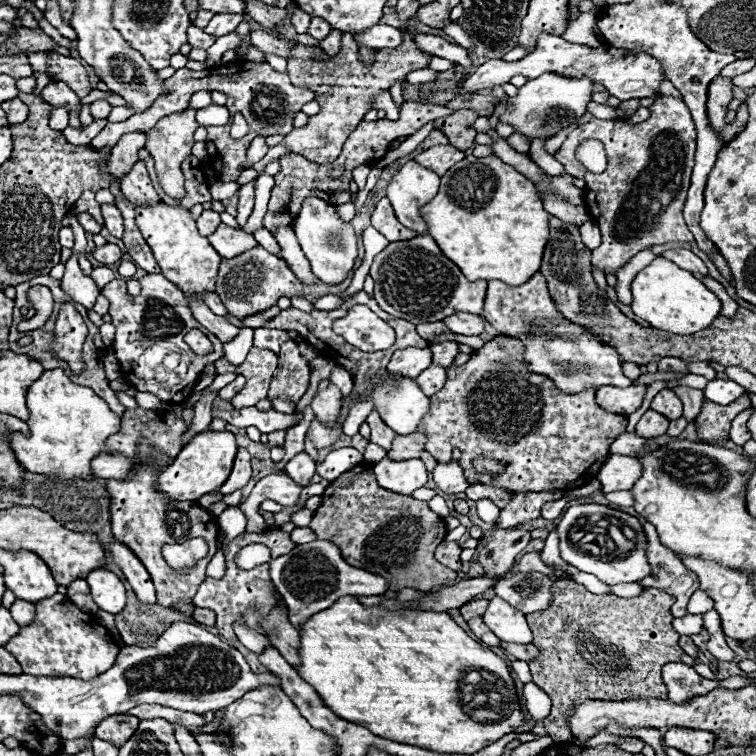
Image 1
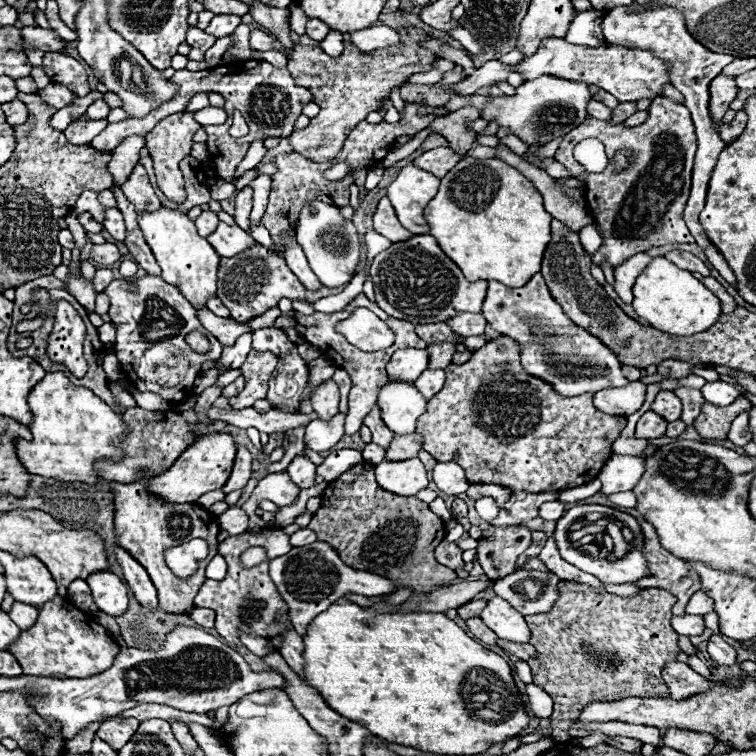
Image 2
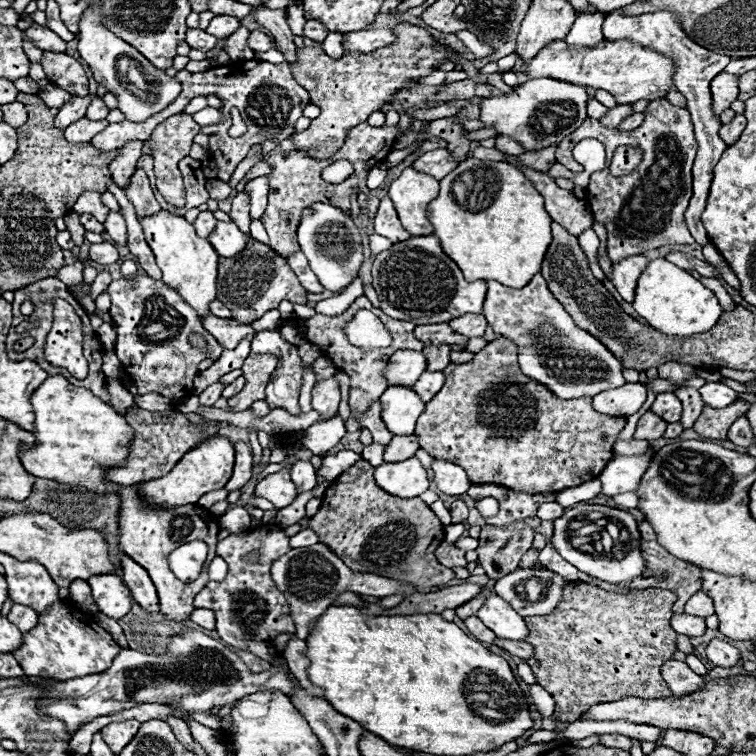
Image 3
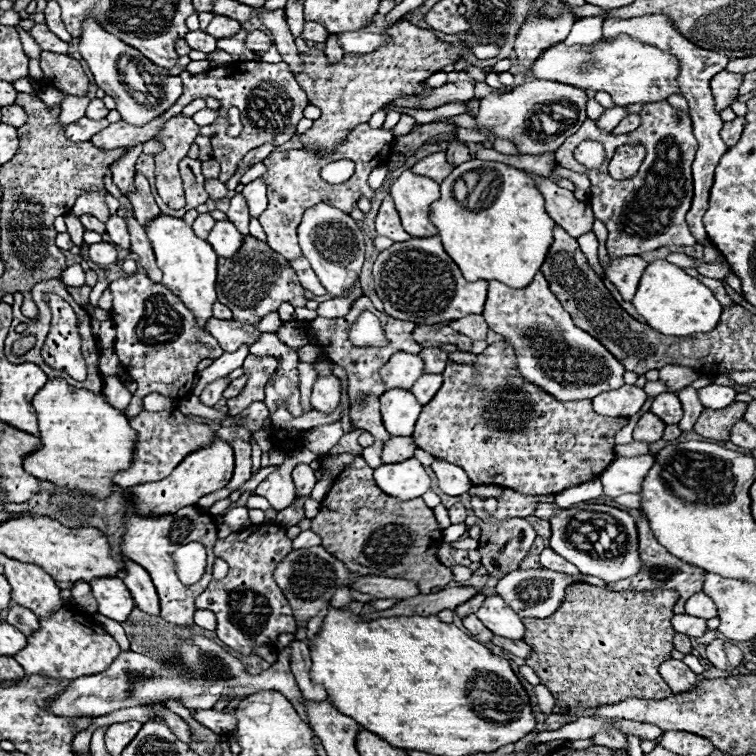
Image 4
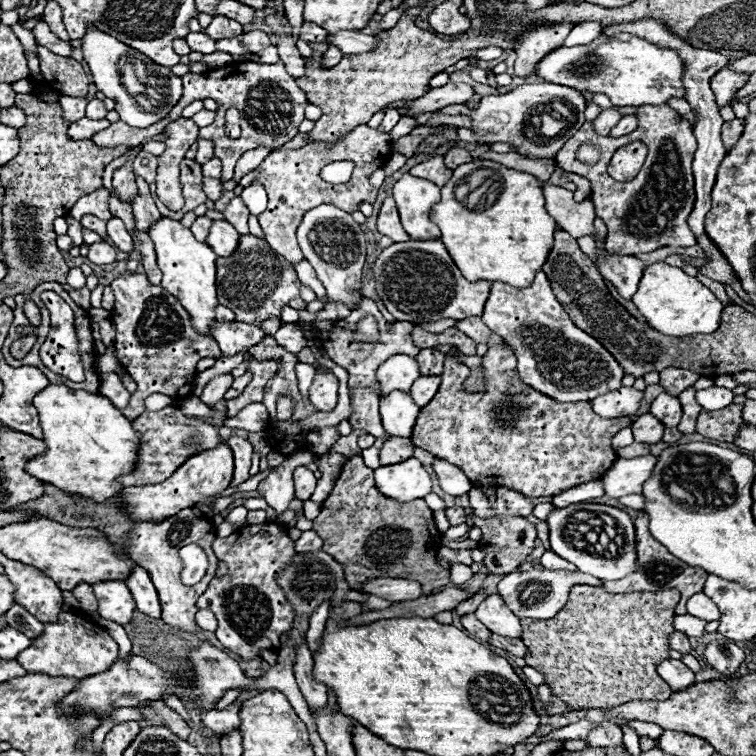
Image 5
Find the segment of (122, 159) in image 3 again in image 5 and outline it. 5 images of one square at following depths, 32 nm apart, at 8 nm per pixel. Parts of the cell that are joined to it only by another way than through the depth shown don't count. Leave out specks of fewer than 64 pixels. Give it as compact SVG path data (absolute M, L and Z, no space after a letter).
M130 162L126 166L122 166L118 172L114 172L112 186L114 186L114 196L118 200L122 200L122 202L134 200L134 192L138 192L138 188L136 188L136 176L132 174Z

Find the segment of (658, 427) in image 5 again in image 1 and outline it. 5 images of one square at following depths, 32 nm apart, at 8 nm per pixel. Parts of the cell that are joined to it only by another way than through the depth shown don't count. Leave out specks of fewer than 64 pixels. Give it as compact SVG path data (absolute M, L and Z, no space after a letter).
M648 410L636 424L636 434L640 438L658 438L662 434L666 434L666 428L668 428L670 420L666 420L662 414L654 412L654 410Z

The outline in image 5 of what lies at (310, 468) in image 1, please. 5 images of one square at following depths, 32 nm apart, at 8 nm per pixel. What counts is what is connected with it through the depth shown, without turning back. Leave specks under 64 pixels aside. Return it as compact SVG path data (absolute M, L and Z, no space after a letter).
M304 466L296 468L294 472L294 488L296 488L296 498L298 500L310 500L314 488L316 488L316 478L310 470L306 470Z

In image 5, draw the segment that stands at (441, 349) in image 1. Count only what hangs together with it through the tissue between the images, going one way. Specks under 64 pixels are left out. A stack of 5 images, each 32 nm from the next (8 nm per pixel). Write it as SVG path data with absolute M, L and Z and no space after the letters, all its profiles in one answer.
M424 348L416 356L420 364L420 376L440 376L442 366L444 366L444 354L434 350L434 348Z

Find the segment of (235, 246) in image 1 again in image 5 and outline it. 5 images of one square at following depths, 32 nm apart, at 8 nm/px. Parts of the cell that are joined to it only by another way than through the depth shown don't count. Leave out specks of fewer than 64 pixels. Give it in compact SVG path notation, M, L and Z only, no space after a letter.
M214 220L210 228L210 236L206 238L206 244L214 250L216 256L230 256L240 240L240 234L234 230L232 224L226 220Z

